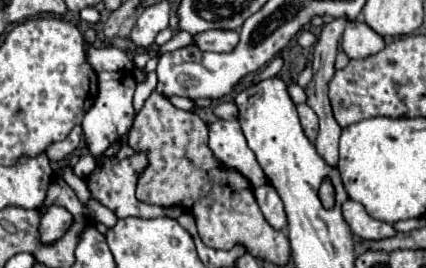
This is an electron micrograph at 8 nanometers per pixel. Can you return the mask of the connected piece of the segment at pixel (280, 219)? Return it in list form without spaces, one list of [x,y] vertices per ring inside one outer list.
[[[262,185],[258,189],[254,189],[256,201],[262,209],[264,219],[274,227],[274,229],[284,229],[286,227],[286,213],[284,213],[284,205],[282,199],[278,197],[276,189],[272,185]]]

